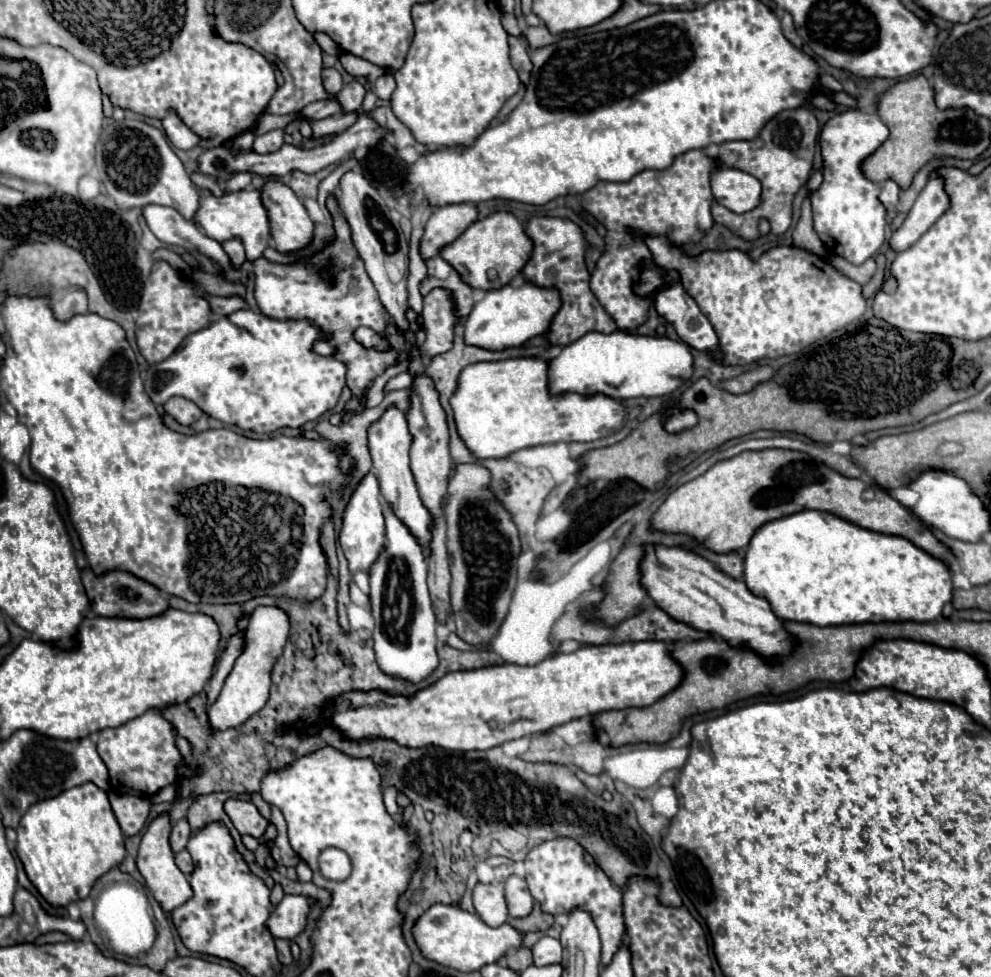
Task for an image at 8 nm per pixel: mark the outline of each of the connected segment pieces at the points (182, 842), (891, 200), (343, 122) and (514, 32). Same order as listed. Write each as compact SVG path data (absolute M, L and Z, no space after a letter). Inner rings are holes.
M186 818L178 820L174 826L172 826L172 834L170 834L170 846L174 852L180 852L186 848L190 840L190 826L186 822Z
M886 180L882 184L882 192L880 192L880 202L884 204L884 208L888 212L892 212L898 204L898 196L900 196L900 186L894 180Z
M342 114L340 118L324 118L324 120L316 120L310 122L312 130L314 130L314 138L326 138L326 136L336 136L340 132L344 132L348 126L352 126L356 122L356 114Z
M502 14L502 26L504 26L504 30L506 30L510 36L516 36L516 38L522 38L522 36L524 36L524 32L522 32L522 28L518 26L518 20L516 20L514 14Z

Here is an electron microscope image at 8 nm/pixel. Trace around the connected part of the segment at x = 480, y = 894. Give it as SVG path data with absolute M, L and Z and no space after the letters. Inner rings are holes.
M498 882L476 884L474 888L476 914L488 922L488 926L500 926L508 920L508 908L504 900L504 886Z

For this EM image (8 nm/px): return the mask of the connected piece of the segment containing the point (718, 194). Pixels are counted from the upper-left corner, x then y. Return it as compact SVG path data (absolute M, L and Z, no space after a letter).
M726 166L712 172L712 194L718 204L736 214L750 212L762 202L760 182L742 170Z

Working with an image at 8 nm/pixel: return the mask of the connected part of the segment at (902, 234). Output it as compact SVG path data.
M940 178L928 180L924 190L918 194L912 210L908 212L904 224L892 234L890 248L894 252L904 252L910 246L914 246L920 236L948 210L950 202L944 194L944 184Z

